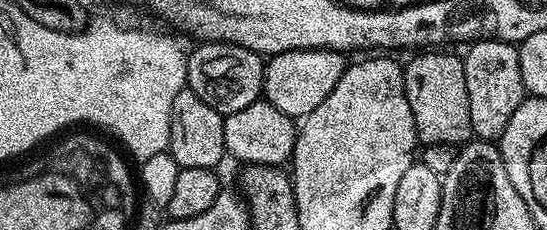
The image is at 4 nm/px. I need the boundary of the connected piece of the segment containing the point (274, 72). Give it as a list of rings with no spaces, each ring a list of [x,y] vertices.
[[[298,49],[268,56],[263,67],[262,96],[292,119],[307,117],[337,87],[349,64],[348,58],[343,57],[346,56],[338,49]]]

